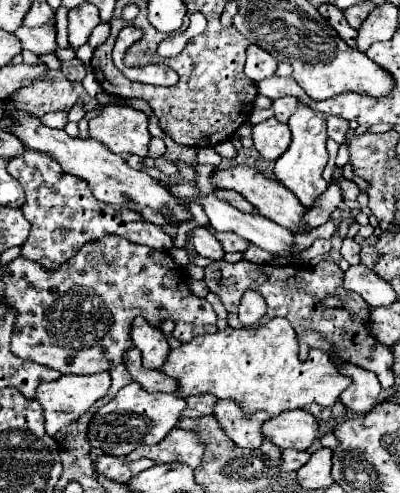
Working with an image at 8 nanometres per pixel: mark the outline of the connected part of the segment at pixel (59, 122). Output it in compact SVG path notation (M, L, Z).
M52 111L48 115L44 115L40 119L46 127L54 127L54 129L64 129L68 123L68 111Z

